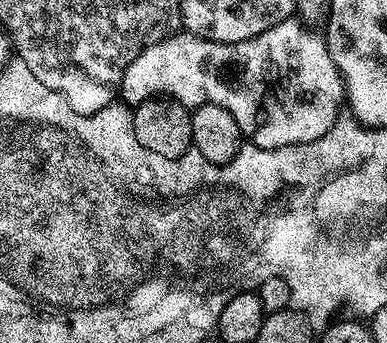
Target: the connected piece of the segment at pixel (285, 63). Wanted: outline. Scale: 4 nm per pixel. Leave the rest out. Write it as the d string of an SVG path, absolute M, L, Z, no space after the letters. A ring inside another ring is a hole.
M292 16L240 42L214 42L186 32L174 34L164 42L143 50L141 56L137 56L137 60L125 68L118 97L131 108L160 96L174 98L188 108L212 102L230 112L233 120L237 120L237 128L250 145L266 150L312 142L328 134L341 117L339 109L345 106L345 87L337 64L333 64L333 56L329 56L326 37L310 28L315 29L306 21Z

